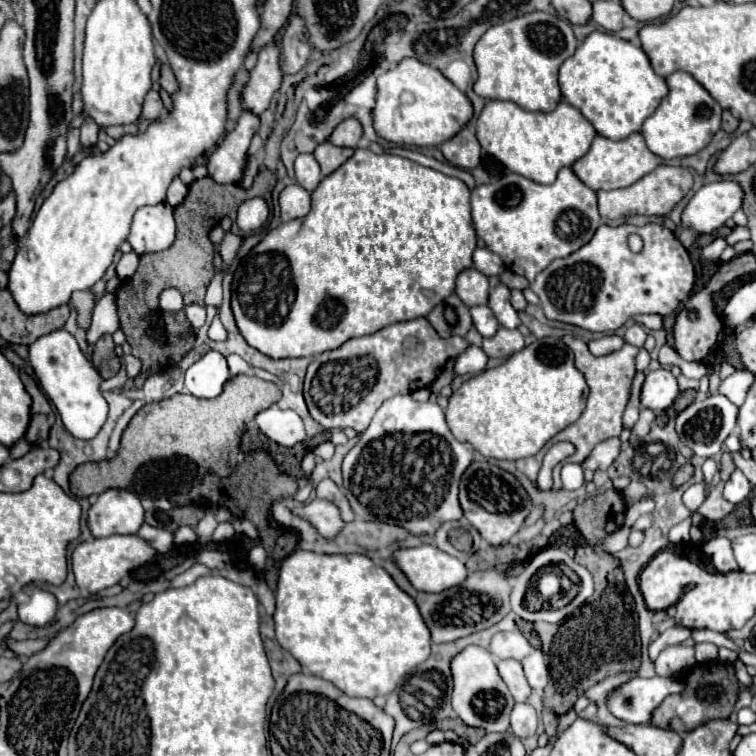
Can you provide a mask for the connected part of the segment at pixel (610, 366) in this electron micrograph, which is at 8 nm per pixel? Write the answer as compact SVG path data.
M565 335L565 337L561 337L561 341L575 353L575 367L583 373L583 377L585 377L585 381L589 385L589 397L587 397L585 411L581 413L581 417L575 423L571 423L567 429L563 429L561 433L557 433L537 455L515 461L515 467L523 475L527 475L533 483L537 481L537 473L539 473L543 455L545 455L545 451L553 443L557 443L557 441L569 441L569 443L573 443L575 445L575 453L571 457L567 457L565 463L583 463L599 441L605 441L605 439L611 439L611 437L619 437L619 433L623 431L623 427L621 427L621 415L623 415L623 409L625 409L627 399L629 399L631 379L635 375L635 357L639 353L639 347L633 347L633 345L625 343L619 351L613 351L613 353L603 355L603 357L595 357L595 355L589 353L587 343L581 341L581 339L577 339L577 337L573 337L573 335Z

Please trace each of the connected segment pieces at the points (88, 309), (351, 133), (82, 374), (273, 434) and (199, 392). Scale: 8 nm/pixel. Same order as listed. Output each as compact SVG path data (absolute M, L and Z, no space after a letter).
M75 291L75 293L71 295L69 307L71 307L73 311L77 311L77 325L79 325L81 329L89 329L95 301L97 301L97 297L95 297L91 291Z
M349 117L349 119L341 121L341 123L333 129L333 133L329 135L329 141L331 141L333 145L339 145L339 147L351 147L351 149L355 149L355 147L357 147L357 141L361 139L361 135L363 135L361 123L359 123L357 119Z
M65 329L39 337L29 345L29 365L33 367L45 395L55 403L67 431L77 439L93 439L107 419L109 405L99 391L99 383L103 379L93 363L81 353L75 337Z
M277 405L259 411L255 415L255 423L271 441L283 447L293 447L305 439L305 427L301 417L295 411L283 411Z
M209 351L185 371L185 387L195 397L213 399L229 379L229 367L221 353Z

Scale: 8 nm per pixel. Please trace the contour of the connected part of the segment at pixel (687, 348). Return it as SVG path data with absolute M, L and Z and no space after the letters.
M693 293L675 319L675 351L685 361L705 359L713 349L721 327L723 323L713 309L711 293Z

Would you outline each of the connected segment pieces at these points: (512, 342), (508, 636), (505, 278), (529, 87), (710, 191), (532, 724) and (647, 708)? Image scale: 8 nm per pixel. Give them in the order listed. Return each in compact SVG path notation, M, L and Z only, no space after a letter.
M499 327L493 337L483 339L483 351L489 357L509 357L511 353L517 353L523 347L525 343L523 343L523 335L519 333L519 329Z
M519 631L497 633L491 639L491 645L489 645L489 651L495 657L499 657L499 659L517 659L517 661L521 661L531 649L533 647L529 645L529 641Z
M505 269L503 273L501 273L501 281L509 287L509 289L525 289L525 287L529 287L529 281L525 279L525 277L521 277L521 275L517 275L517 273L513 273L513 271L509 271L509 269Z
M533 11L489 27L477 41L473 59L477 81L473 91L483 99L511 99L525 111L551 111L561 101L557 83L559 65L577 49L577 39L567 21L557 15Z
M715 181L703 185L683 209L681 223L675 233L683 229L691 229L699 235L713 233L723 227L737 209L741 209L741 203L743 191L735 181Z
M517 703L511 711L511 731L517 737L535 735L537 729L537 713L529 703Z
M631 677L627 683L619 685L617 689L613 689L607 695L607 709L617 717L617 711L621 713L621 719L625 723L649 723L651 719L651 711L655 707L661 705L661 701L671 695L671 693L681 693L683 691L683 683L679 683L677 679L669 679L669 677Z

